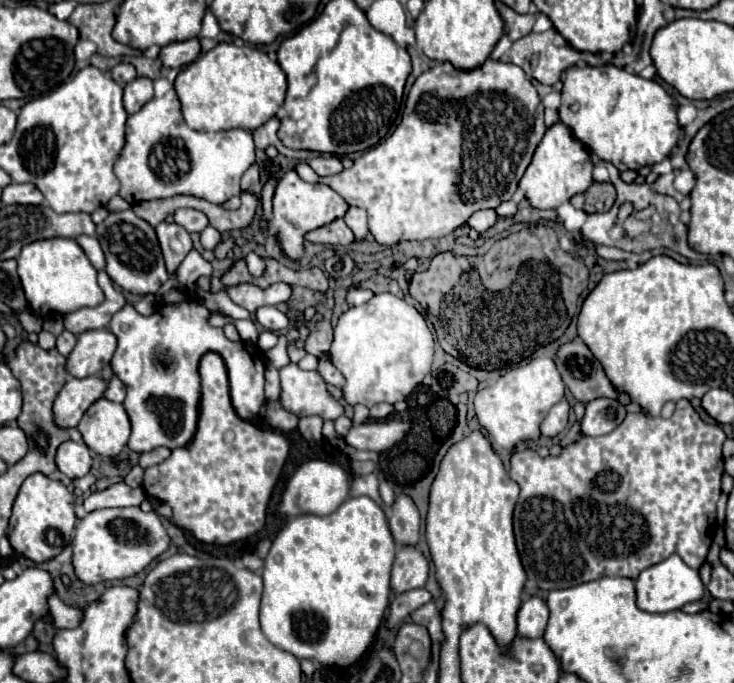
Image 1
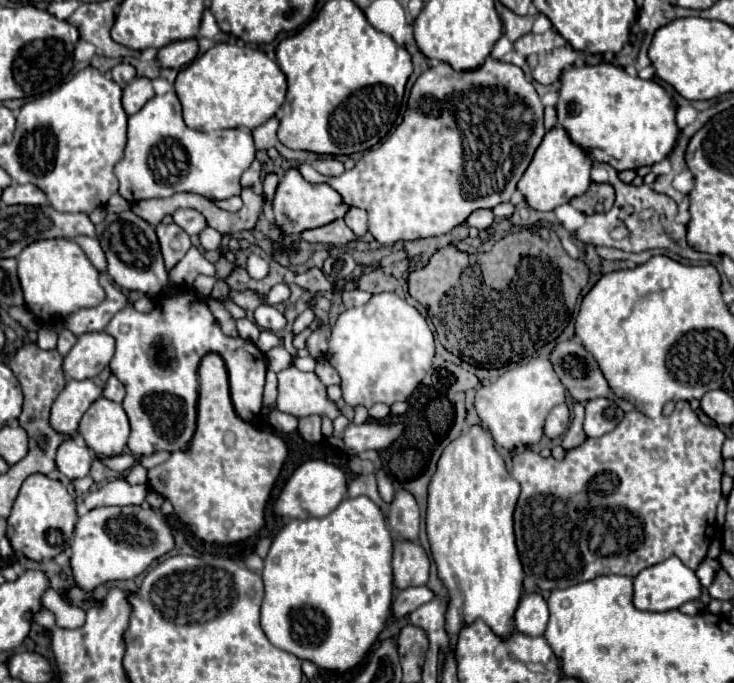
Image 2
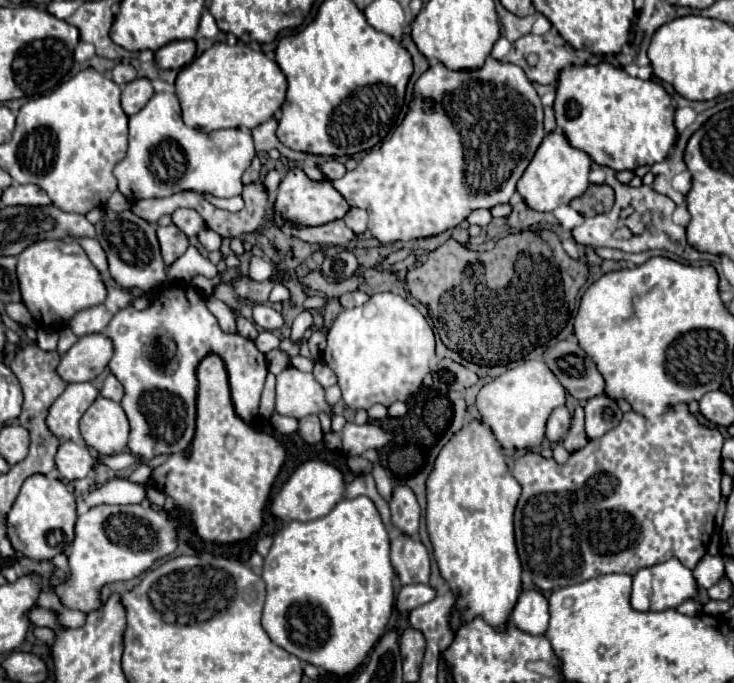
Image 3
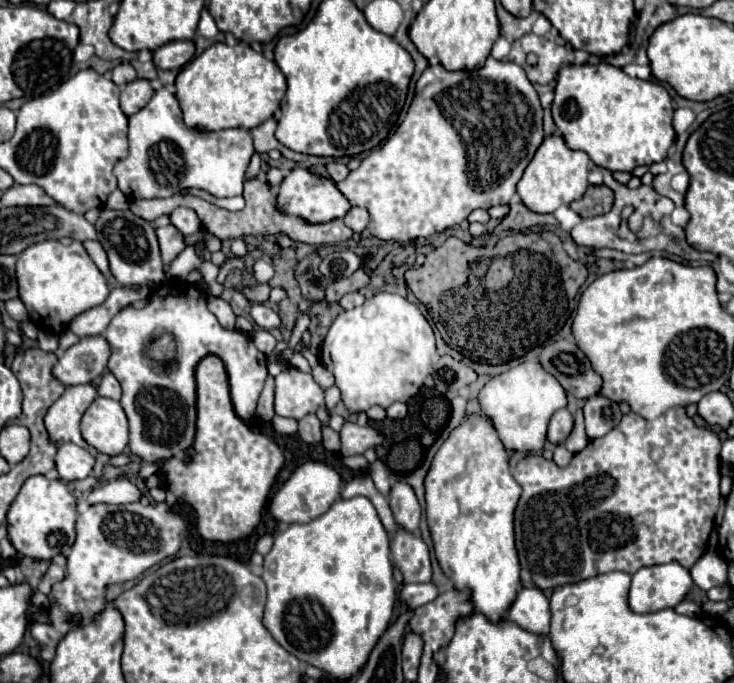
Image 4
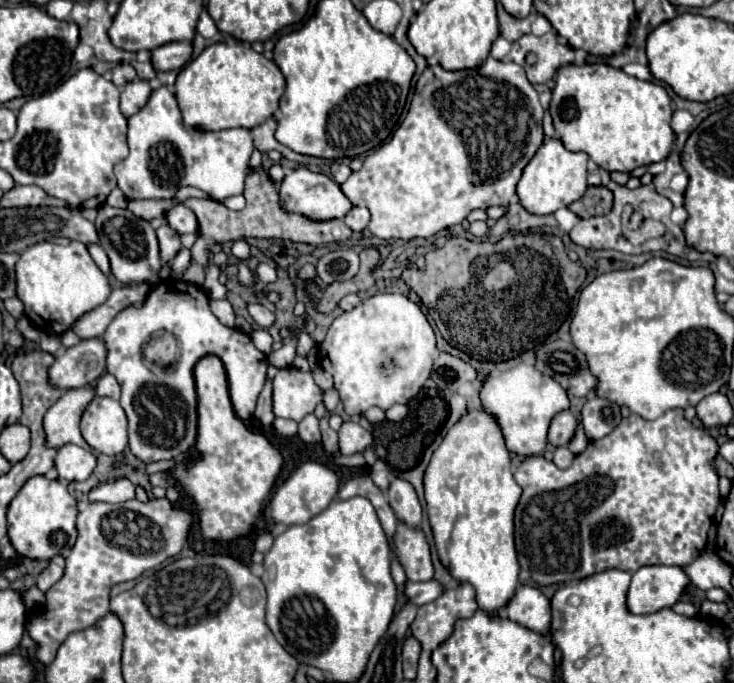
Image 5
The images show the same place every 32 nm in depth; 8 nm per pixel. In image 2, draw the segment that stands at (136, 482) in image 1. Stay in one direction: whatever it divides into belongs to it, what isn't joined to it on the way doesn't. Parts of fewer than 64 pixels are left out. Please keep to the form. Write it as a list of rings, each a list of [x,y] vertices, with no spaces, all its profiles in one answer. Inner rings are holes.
[[[136,464],[136,466],[132,468],[132,472],[126,476],[126,480],[128,480],[130,484],[146,484],[146,474],[148,474],[148,470],[146,470],[142,464]]]

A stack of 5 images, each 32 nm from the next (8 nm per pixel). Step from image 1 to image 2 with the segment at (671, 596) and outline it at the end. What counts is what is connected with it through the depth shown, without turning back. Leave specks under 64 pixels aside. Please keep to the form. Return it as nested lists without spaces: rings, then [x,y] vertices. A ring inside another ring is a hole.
[[[672,556],[660,564],[654,564],[652,568],[644,568],[636,578],[634,578],[634,606],[638,610],[648,610],[648,612],[666,612],[680,608],[688,600],[696,600],[700,596],[700,582],[694,574],[694,570],[686,568],[680,558]]]

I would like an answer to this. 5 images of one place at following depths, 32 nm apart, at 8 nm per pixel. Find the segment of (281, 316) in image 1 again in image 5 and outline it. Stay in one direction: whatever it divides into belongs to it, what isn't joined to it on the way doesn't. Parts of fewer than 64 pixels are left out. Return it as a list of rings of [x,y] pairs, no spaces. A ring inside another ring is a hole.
[[[252,302],[252,304],[246,304],[246,310],[248,310],[248,314],[256,320],[256,324],[258,324],[260,328],[268,328],[268,326],[274,324],[274,312],[272,312],[270,308]]]

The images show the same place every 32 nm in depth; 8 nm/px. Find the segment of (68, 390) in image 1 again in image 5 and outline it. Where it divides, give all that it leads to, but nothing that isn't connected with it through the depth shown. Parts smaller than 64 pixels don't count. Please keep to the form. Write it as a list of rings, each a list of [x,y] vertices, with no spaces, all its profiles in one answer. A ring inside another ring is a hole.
[[[74,388],[66,390],[60,400],[46,412],[44,416],[44,432],[46,432],[46,446],[60,448],[64,444],[76,444],[88,448],[80,434],[80,418],[88,402],[92,400],[94,392],[90,388]]]

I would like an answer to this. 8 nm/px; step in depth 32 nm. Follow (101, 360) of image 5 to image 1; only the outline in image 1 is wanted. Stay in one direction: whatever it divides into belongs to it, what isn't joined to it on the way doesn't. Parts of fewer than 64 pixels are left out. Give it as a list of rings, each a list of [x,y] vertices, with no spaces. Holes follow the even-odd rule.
[[[92,330],[78,336],[78,344],[66,358],[66,370],[74,378],[90,378],[112,360],[116,338],[108,330]]]

